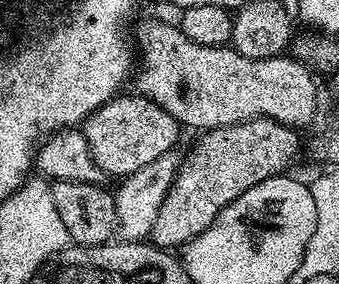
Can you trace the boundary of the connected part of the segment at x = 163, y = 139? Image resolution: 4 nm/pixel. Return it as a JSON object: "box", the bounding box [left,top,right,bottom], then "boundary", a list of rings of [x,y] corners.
{"box":[81,95,181,179],"boundary":[[[116,95],[112,101],[92,113],[81,126],[83,138],[91,148],[97,167],[108,178],[114,179],[128,177],[133,171],[141,171],[145,163],[153,163],[153,159],[172,152],[181,132],[175,117],[157,103],[142,95],[123,96]]]}

